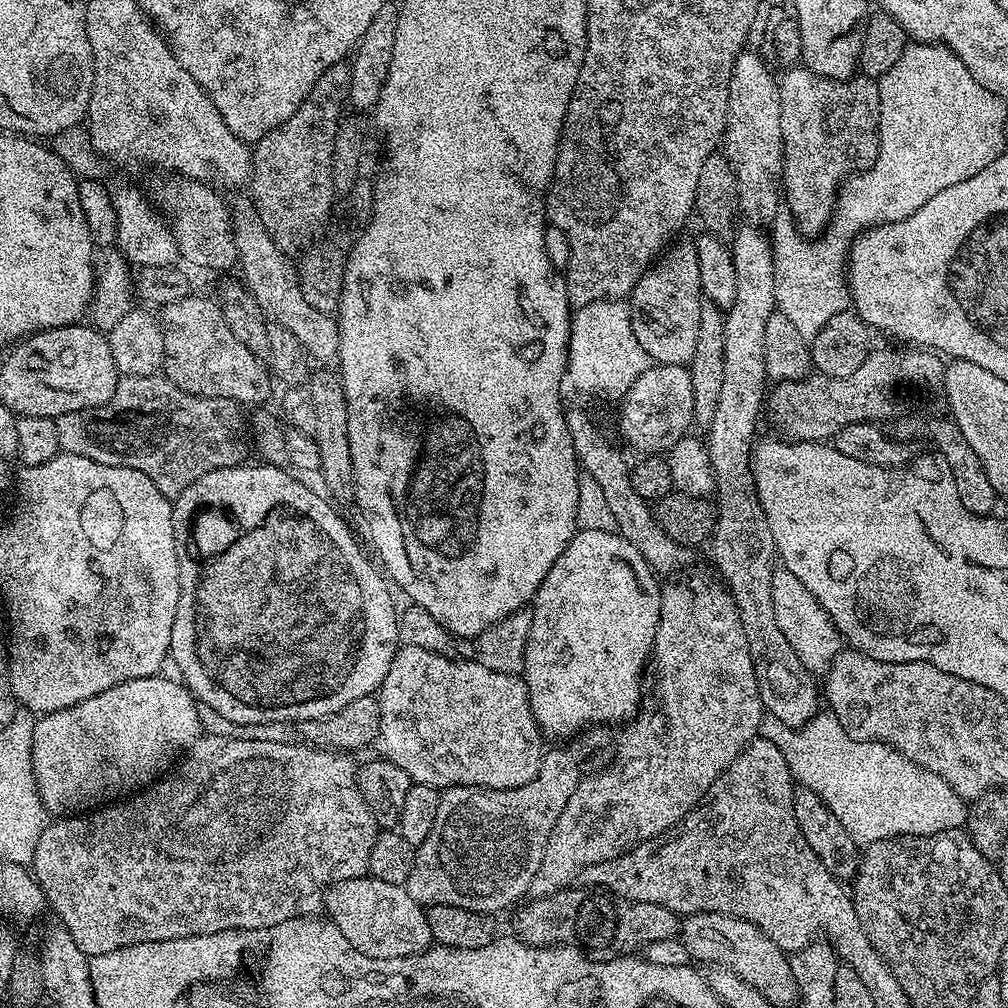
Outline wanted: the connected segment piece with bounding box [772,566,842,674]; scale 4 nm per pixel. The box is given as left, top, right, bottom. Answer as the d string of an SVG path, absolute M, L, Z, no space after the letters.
M782 566L773 571L772 594L774 619L782 629L782 634L786 634L790 646L794 646L798 658L802 658L802 666L806 666L813 674L823 673L842 650L840 631L834 626L834 622L830 622L818 598L814 598L814 594L810 594L810 590L806 590L806 586L802 586L802 582L798 582L798 578L794 578L794 574L790 574Z

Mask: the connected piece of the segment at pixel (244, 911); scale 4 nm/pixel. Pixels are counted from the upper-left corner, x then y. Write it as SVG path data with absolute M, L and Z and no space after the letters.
M207 734L192 743L182 759L167 774L143 789L141 800L128 798L83 814L53 819L42 830L30 865L32 876L44 892L49 909L56 911L59 923L68 931L89 958L108 956L132 944L149 944L174 938L218 934L226 930L258 930L299 916L315 917L324 906L324 890L343 880L369 875L371 847L378 835L378 825L356 787L358 764L347 752L313 748L303 742L241 742L238 738L218 738Z

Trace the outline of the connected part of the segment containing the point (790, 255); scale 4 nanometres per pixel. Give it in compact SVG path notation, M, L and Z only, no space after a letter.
M909 43L907 50L902 54L902 58L898 58L898 62L894 62L894 66L888 73L879 77L878 83L880 85L880 153L878 158L872 163L871 168L863 174L849 175L844 183L841 184L832 219L829 220L828 227L824 229L819 238L805 238L801 236L798 229L794 226L776 228L773 232L770 232L772 257L774 258L774 294L776 295L777 309L782 314L793 318L801 318L800 316L827 318L834 314L842 314L849 311L850 293L846 283L846 257L850 251L850 242L855 240L861 232L874 228L878 224L893 224L894 222L908 220L910 214L914 214L914 210L922 210L922 206L926 206L926 202L930 202L930 198L934 198L934 194L939 194L941 190L946 190L946 186L958 186L958 182L966 182L966 178L974 178L974 174L978 174L978 170L986 170L986 166L990 166L990 162L994 162L994 158L1005 155L1005 101L999 100L994 94L990 94L990 90L978 86L978 82L974 82L974 74L970 74L970 70L966 70L966 66L962 66L962 58L958 58L958 54L951 52L946 45Z

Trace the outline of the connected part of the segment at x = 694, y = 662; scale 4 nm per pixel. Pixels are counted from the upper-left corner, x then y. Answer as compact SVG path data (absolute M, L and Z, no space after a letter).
M688 576L685 580L676 580L673 584L665 583L663 585L660 594L660 621L656 627L656 637L652 643L650 657L650 672L651 675L653 672L657 676L657 680L649 688L647 685L640 701L639 711L623 725L624 733L622 731L619 733L616 756L612 760L611 768L597 772L595 776L581 779L574 794L570 794L570 802L566 802L566 810L562 810L562 814L558 814L558 822L554 822L554 830L550 830L550 838L546 842L542 866L535 878L532 879L530 892L533 897L548 896L551 892L561 891L569 887L586 866L606 862L610 858L618 858L634 845L674 827L692 807L704 799L713 782L727 770L730 762L734 762L734 758L738 758L741 750L751 740L757 739L760 731L760 719L766 713L758 694L758 678L754 678L754 662L750 662L750 646L746 642L746 630L742 630L742 622L736 609L736 603L732 601L731 591L723 583L713 580L708 580L704 576Z

